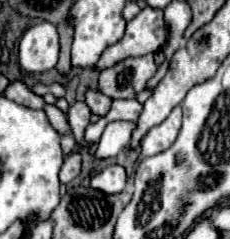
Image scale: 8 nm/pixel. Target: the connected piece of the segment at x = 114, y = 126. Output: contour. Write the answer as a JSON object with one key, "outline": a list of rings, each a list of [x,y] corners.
{"outline":[[[111,121],[107,123],[99,145],[97,145],[97,157],[99,159],[108,159],[115,157],[122,146],[130,143],[131,136],[135,129],[135,121]]]}

